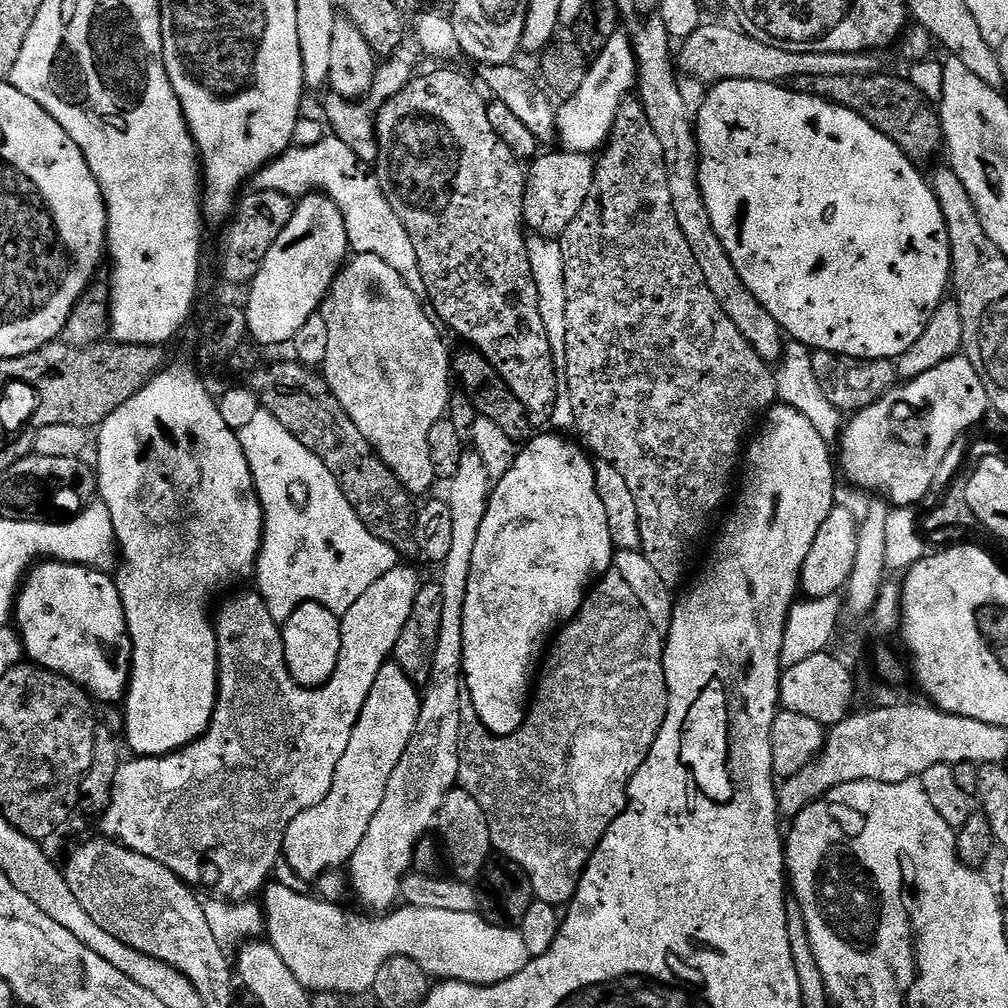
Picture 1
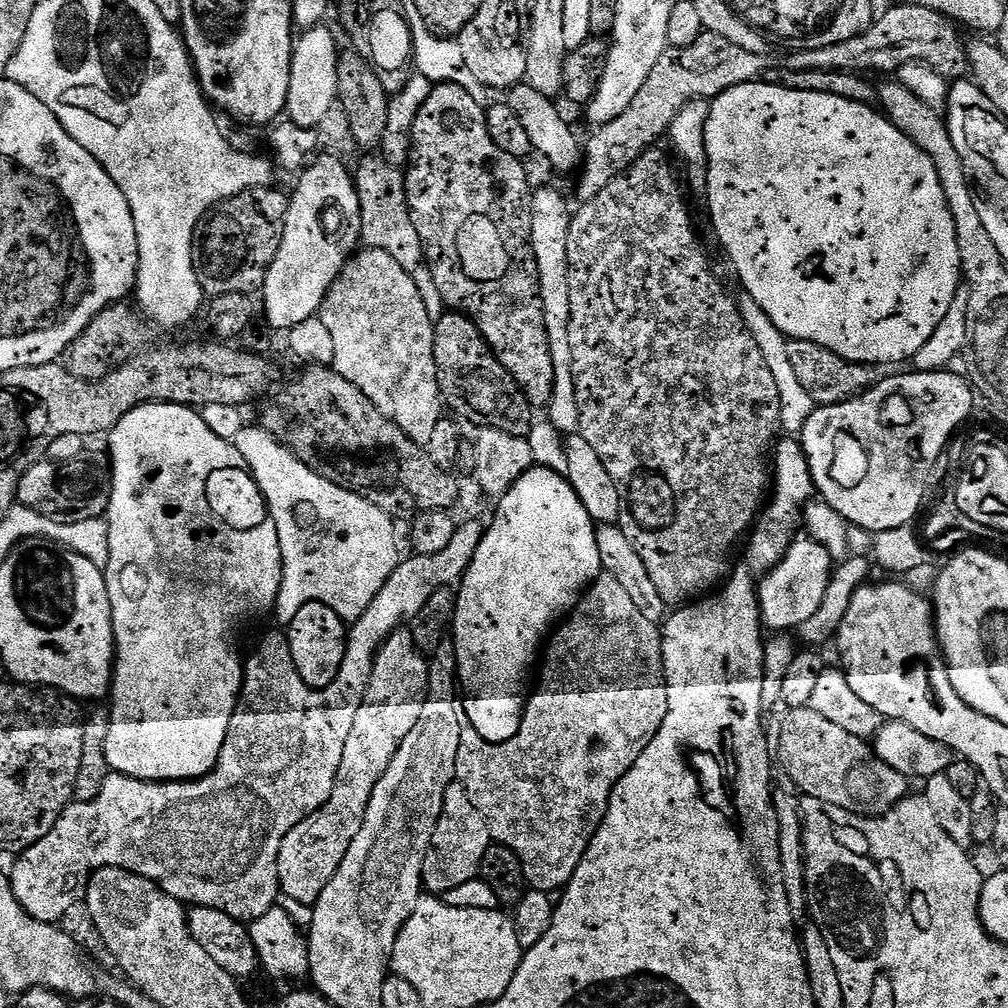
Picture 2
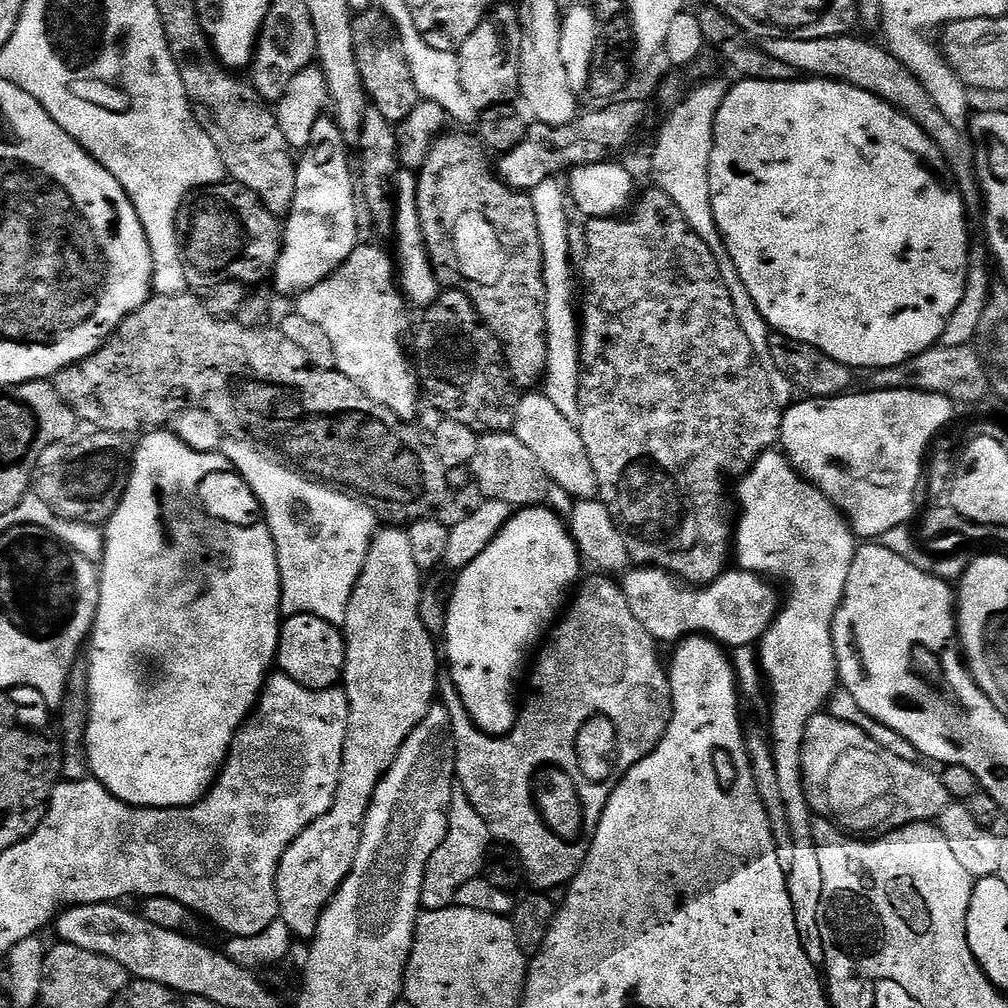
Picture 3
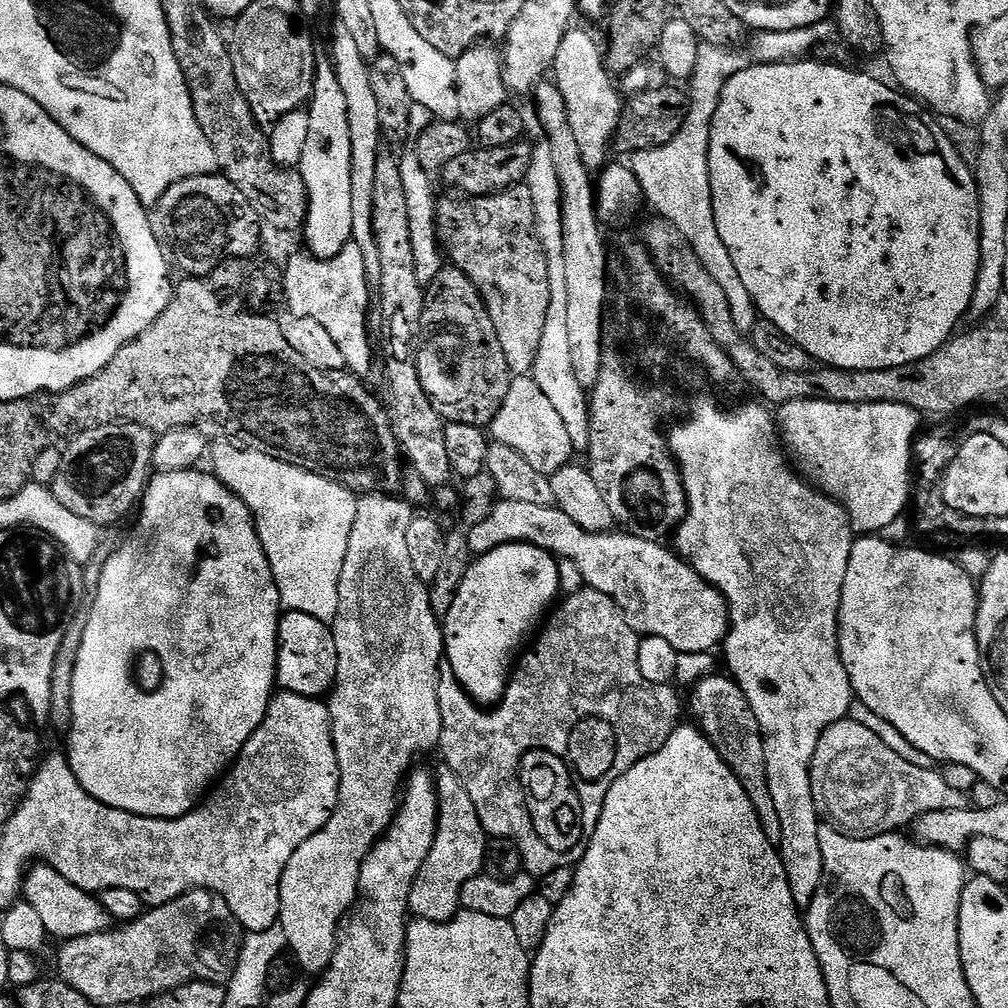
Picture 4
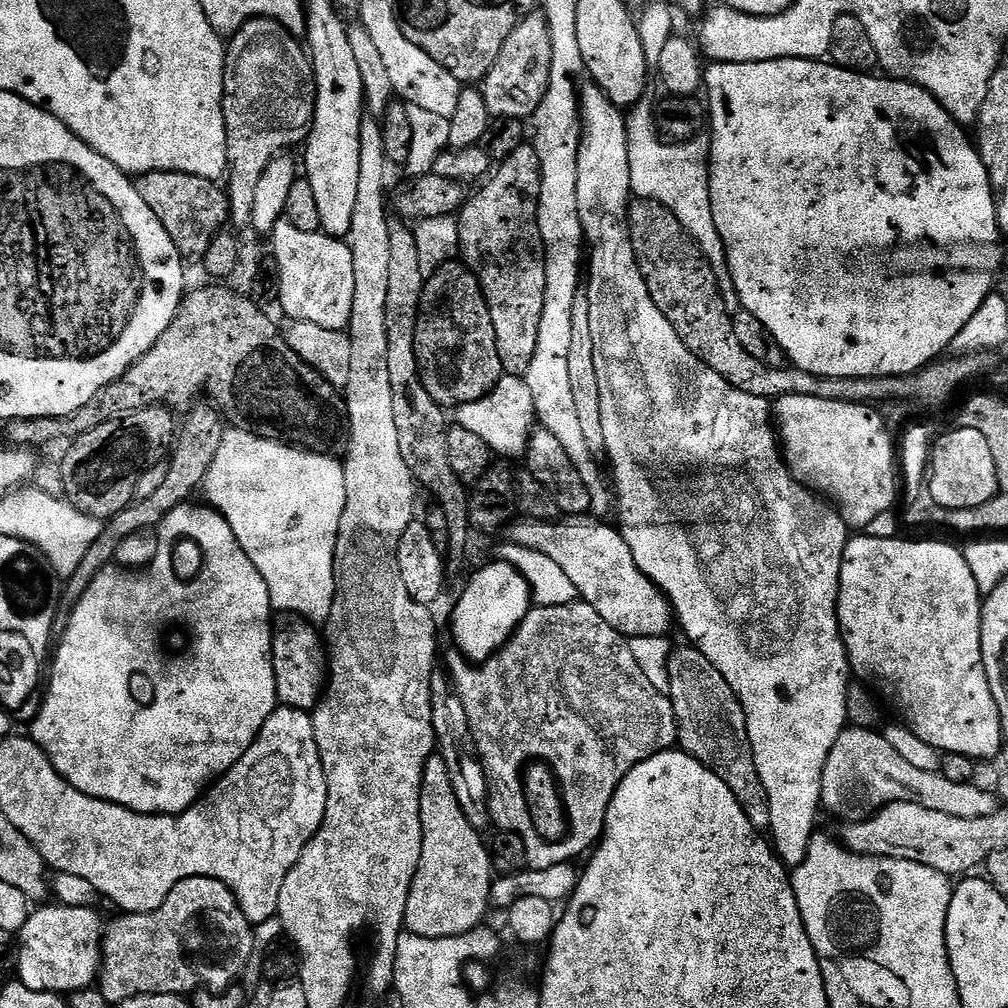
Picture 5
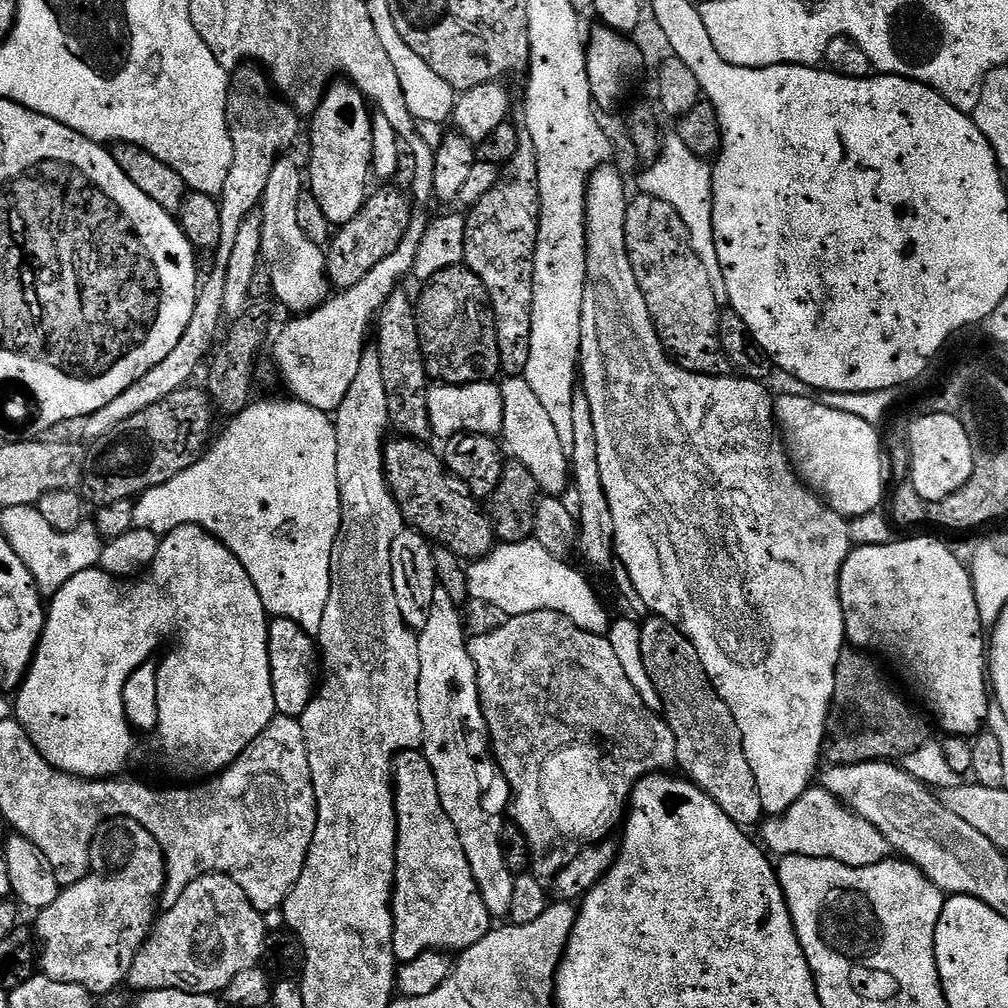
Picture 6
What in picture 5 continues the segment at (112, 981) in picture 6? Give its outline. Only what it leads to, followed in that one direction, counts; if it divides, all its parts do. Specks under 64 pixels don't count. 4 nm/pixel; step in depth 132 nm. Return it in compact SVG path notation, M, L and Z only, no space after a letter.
M59 902L53 903L53 908L44 908L48 906L40 906L40 908L29 915L26 926L22 926L22 930L18 933L18 940L20 940L20 949L15 949L14 952L14 972L17 976L19 983L30 986L30 990L38 990L39 992L58 992L61 994L71 994L73 992L80 992L84 988L91 988L97 983L100 975L100 949L104 943L104 930L106 927L106 920L103 920L95 911L95 907L89 906L87 908L75 908L74 906L66 906Z

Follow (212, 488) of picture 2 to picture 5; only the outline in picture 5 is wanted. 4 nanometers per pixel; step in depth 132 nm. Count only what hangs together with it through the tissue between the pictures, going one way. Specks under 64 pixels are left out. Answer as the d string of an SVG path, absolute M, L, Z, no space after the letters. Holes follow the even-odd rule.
M196 503L180 504L174 510L170 510L170 514L166 514L158 529L160 545L157 557L151 565L143 570L125 570L120 566L109 566L96 575L94 582L90 582L86 594L82 594L82 602L78 602L78 606L72 611L66 634L59 637L55 645L54 655L51 657L52 677L48 680L48 693L45 694L44 700L42 696L38 711L31 721L31 740L47 754L54 770L58 770L60 777L70 782L70 786L87 796L114 802L118 806L142 812L146 816L179 816L181 812L191 808L204 795L209 785L231 770L240 761L242 754L250 750L256 735L278 707L272 665L274 624L273 621L268 621L274 616L274 609L266 578L262 578L258 566L254 566L254 562L234 536L234 530L230 528L230 522L226 522L223 514L211 506ZM134 674L149 676L156 683L156 697L152 704L134 702L134 694L130 694L130 678Z

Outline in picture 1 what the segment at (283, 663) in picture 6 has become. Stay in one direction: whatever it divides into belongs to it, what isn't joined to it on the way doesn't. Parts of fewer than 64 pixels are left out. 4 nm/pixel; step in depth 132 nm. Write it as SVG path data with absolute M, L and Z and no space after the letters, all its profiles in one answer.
M300 604L294 614L283 621L284 657L293 685L301 688L323 688L331 680L342 650L340 622L341 617L337 613L326 610L326 606L321 604Z

